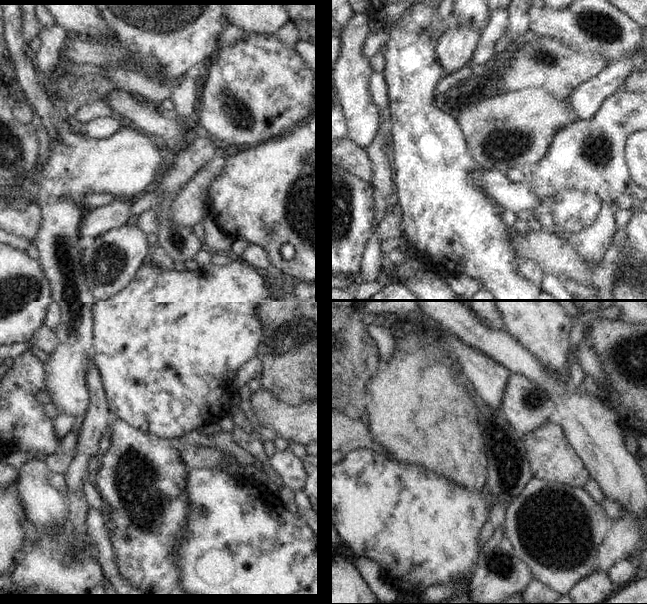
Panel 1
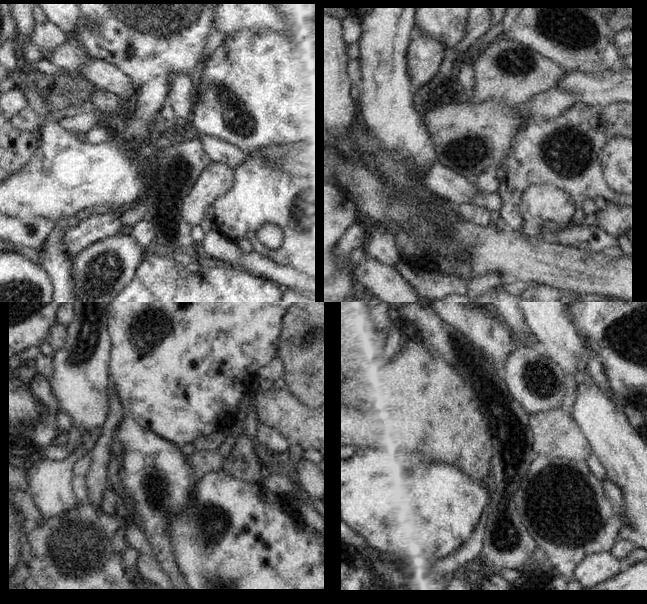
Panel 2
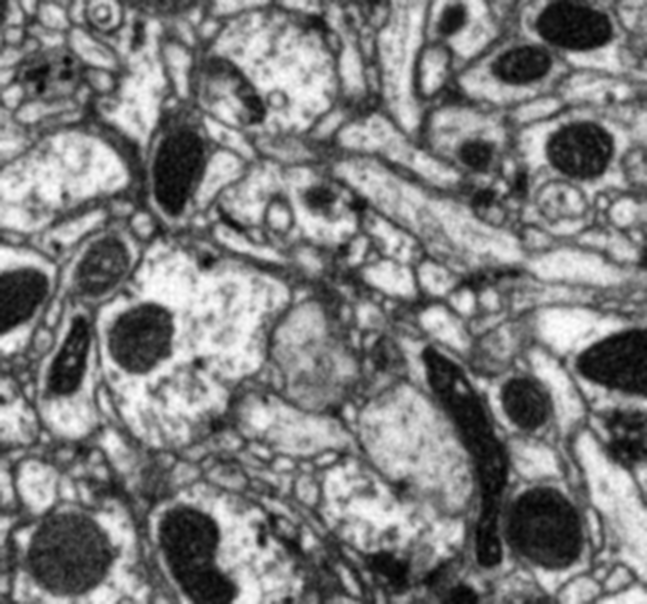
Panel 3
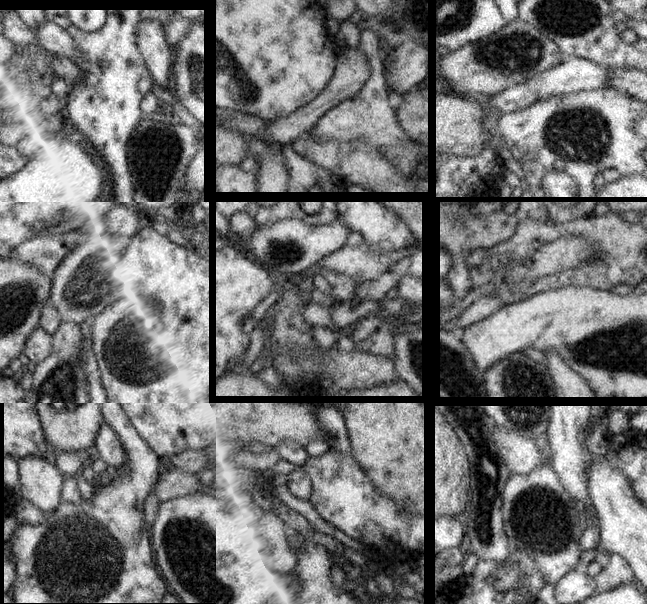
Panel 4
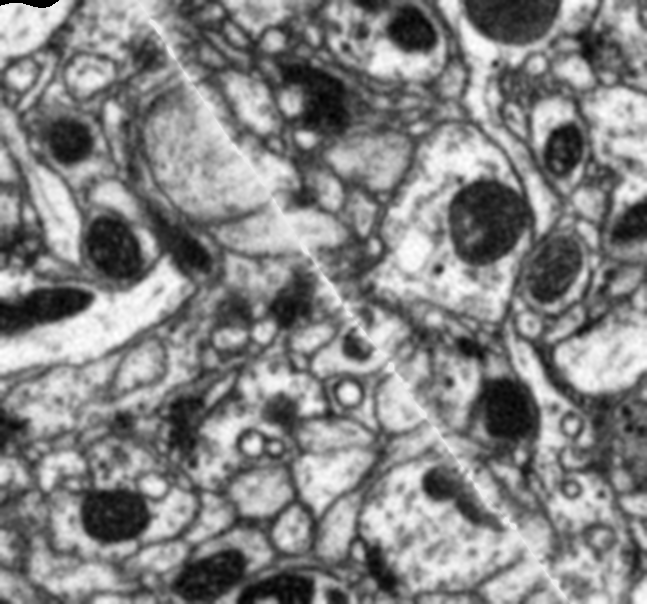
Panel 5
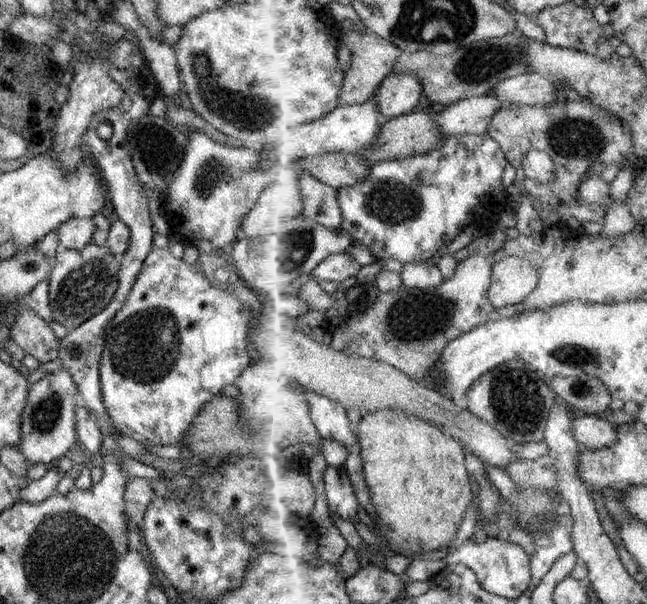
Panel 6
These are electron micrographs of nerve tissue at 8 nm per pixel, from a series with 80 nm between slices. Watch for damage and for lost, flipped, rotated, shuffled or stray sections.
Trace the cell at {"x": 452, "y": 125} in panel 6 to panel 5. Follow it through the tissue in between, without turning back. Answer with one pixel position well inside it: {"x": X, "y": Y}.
{"x": 217, "y": 515}

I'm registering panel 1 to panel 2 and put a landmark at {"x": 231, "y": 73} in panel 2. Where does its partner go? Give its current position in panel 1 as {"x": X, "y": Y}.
{"x": 230, "y": 66}

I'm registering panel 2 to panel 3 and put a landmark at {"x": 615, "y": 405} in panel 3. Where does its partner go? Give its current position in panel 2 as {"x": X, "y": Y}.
{"x": 630, "y": 382}

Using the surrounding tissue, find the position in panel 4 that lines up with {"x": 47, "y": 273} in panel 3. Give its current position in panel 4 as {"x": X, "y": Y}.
{"x": 44, "y": 282}

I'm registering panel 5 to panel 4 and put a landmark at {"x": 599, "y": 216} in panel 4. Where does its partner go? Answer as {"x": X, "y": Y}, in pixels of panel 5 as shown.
{"x": 79, "y": 437}

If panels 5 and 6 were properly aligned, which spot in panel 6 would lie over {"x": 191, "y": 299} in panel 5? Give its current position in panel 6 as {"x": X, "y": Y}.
{"x": 454, "y": 333}

